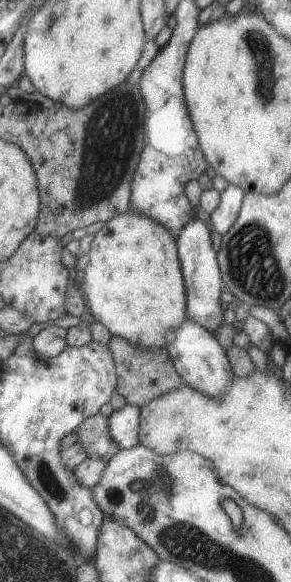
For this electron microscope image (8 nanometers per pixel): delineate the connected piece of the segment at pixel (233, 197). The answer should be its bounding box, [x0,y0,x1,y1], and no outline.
[205,183,246,236]

